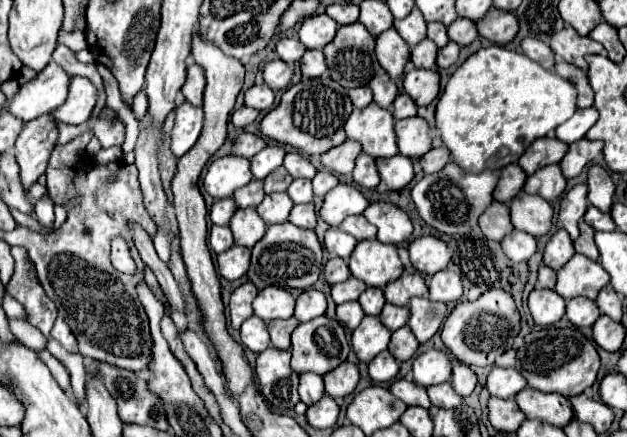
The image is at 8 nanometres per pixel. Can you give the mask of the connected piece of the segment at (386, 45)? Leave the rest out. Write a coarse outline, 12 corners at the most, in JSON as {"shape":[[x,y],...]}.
{"shape":[[396,28],[376,38],[376,58],[390,78],[402,76],[410,48]]}

